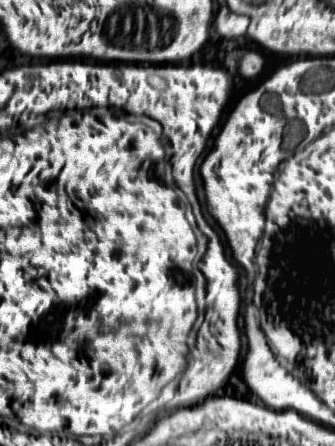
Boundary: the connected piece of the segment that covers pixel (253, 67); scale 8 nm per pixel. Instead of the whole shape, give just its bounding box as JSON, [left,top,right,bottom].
[239,51,263,77]

